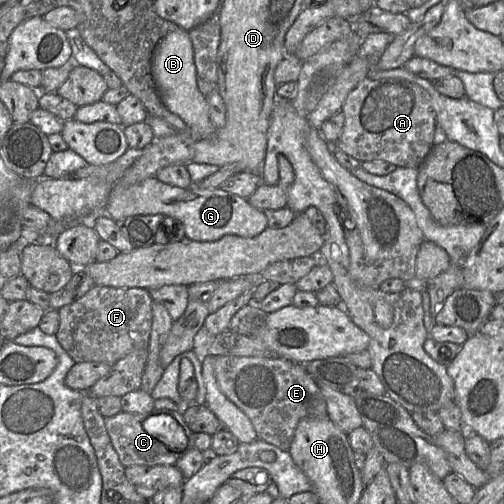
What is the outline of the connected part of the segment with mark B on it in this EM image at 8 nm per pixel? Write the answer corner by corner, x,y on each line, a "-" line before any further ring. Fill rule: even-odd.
178,29
168,33
154,50
151,65
152,76
165,107
179,116
190,130
196,130
201,139
213,135
217,128
211,122
206,97
197,86
194,53
189,32

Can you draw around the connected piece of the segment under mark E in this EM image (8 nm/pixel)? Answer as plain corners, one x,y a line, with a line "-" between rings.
214,356
214,373
222,393
240,408
250,419
258,438
284,451
289,451
295,429
303,418
326,418
326,401
316,380
300,363
282,357

